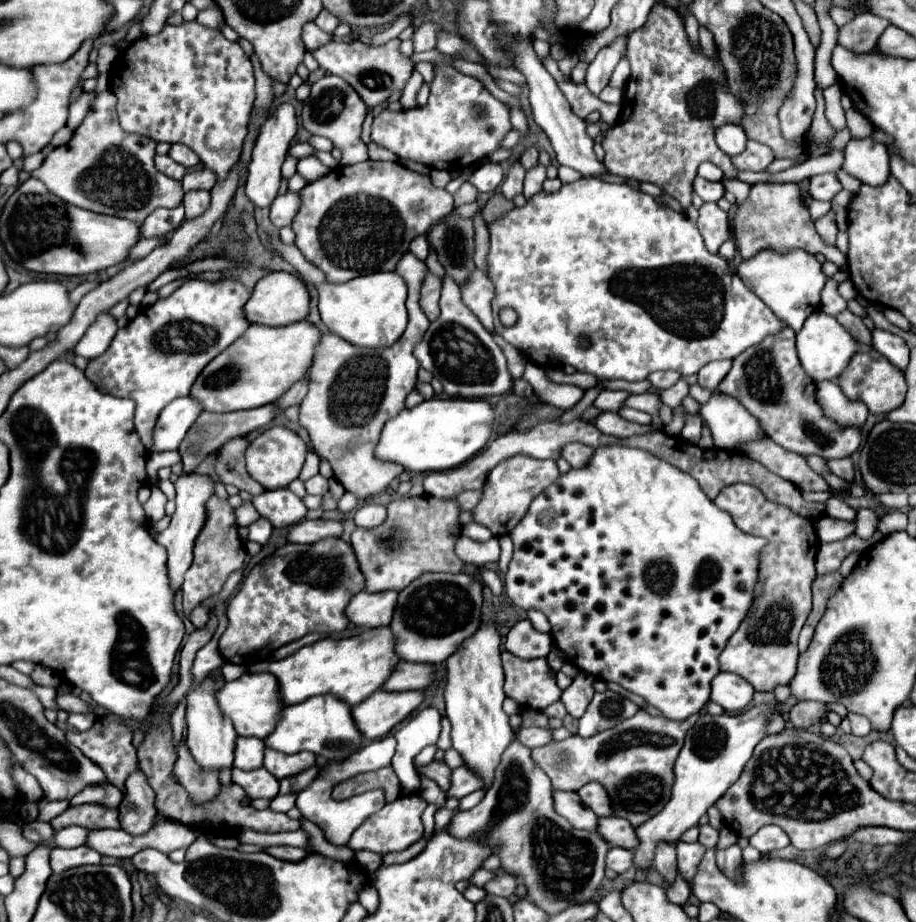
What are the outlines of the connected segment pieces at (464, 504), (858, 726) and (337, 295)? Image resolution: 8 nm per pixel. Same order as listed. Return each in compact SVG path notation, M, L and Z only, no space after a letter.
M482 489L474 490L474 491L465 491L461 493L458 498L458 505L462 511L465 510L473 510L475 506L479 503L479 500L482 496Z
M849 714L849 720L851 720L851 732L855 736L867 736L871 734L871 722L865 718L865 716L859 716L859 714Z
M273 238L273 246L299 274L303 274L317 288L321 320L331 334L337 334L339 338L359 348L389 348L407 328L407 286L395 272L375 272L357 276L343 284L327 284L323 272L309 264L295 246L287 246L279 238Z

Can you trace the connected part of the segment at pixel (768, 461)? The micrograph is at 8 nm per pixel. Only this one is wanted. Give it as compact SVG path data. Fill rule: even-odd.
M765 440L765 444L753 444L753 448L741 448L741 450L747 456L753 456L753 460L767 466L767 469L775 472L777 476L793 482L801 490L807 492L829 490L829 484L817 472L811 470L811 466L801 454L789 452L779 444L775 444L773 440Z

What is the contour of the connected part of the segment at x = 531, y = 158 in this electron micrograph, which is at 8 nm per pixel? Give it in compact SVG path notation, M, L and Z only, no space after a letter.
M535 146L526 148L520 160L526 171L533 166L536 166L539 163L538 149Z

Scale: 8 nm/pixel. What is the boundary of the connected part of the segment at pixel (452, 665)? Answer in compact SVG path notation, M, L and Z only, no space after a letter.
M495 622L481 624L479 630L465 640L455 654L447 658L447 682L445 704L447 718L451 720L453 748L461 752L465 764L485 782L485 788L493 782L493 772L499 764L501 752L513 742L515 734L509 726L509 716L501 704L503 692L503 664L501 664L501 634Z

